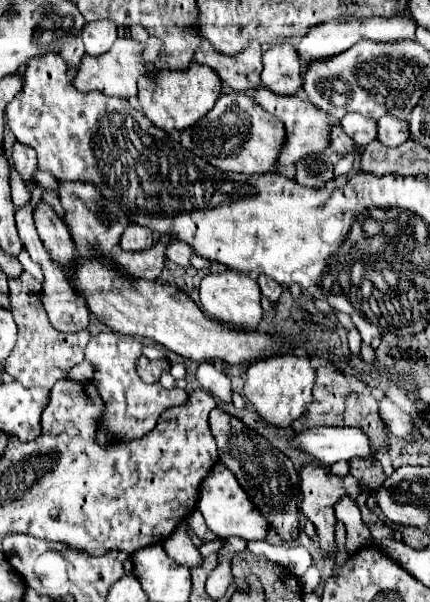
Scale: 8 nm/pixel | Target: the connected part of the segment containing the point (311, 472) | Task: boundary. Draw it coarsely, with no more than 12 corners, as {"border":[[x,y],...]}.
{"border":[[316,462],[300,470],[302,514],[324,552],[334,544],[334,504],[366,486]]}

